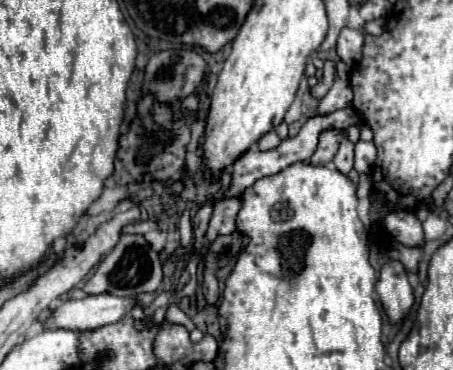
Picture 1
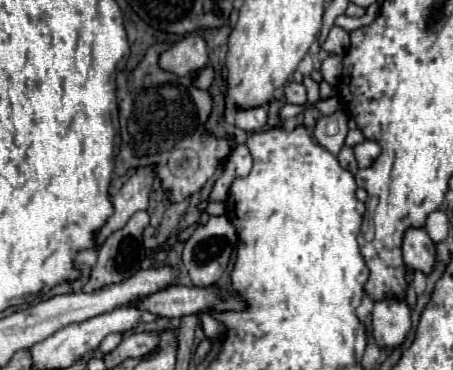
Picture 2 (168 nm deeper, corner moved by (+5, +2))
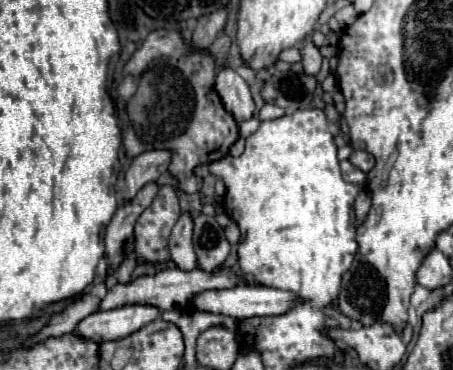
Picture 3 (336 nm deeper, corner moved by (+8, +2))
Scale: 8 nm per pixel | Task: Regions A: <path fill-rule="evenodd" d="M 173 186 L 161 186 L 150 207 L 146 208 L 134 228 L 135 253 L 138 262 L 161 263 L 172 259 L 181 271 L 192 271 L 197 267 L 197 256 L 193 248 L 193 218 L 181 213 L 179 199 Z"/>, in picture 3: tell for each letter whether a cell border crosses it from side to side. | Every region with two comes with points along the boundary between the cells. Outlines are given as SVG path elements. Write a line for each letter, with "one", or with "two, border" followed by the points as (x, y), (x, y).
A: two, border (181, 213), (171, 227), (167, 240), (166, 247), (171, 258)

